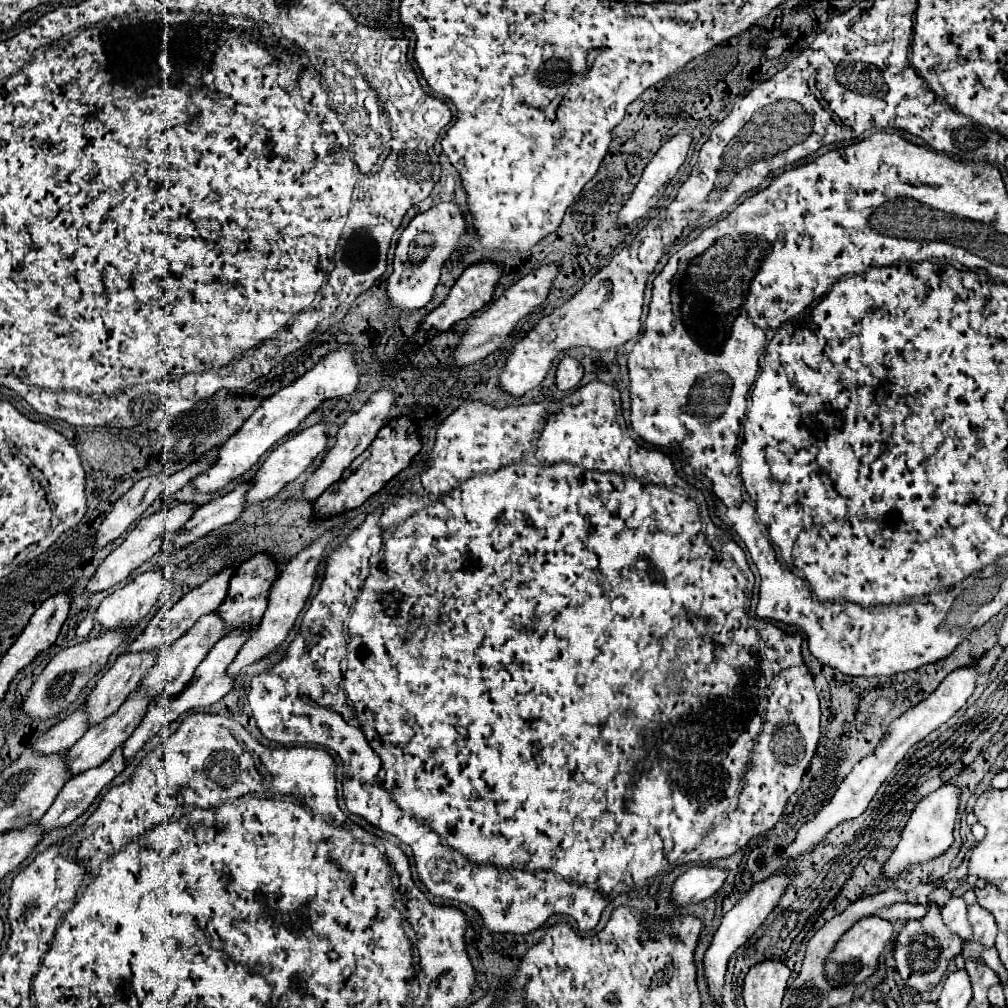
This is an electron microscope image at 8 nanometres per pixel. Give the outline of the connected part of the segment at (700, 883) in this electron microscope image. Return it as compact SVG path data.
M694 866L686 870L676 882L672 890L672 902L678 906L686 906L692 902L706 900L716 894L726 882L726 870L716 866Z

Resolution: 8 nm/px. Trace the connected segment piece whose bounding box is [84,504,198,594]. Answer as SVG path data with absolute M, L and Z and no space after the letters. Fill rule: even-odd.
M178 504L178 506L174 506L172 510L156 512L156 514L152 514L150 518L142 518L142 520L128 532L128 536L124 538L124 542L122 542L116 550L112 550L112 552L108 554L108 558L96 568L96 572L94 572L94 576L90 578L90 582L88 582L88 586L86 586L84 592L86 592L86 594L96 594L96 592L104 592L104 590L108 590L108 588L112 588L112 586L122 584L140 564L144 564L146 560L150 560L150 558L158 552L158 548L162 548L162 540L174 536L174 532L178 532L178 530L186 524L186 520L190 520L190 516L194 514L196 508L198 508L198 506L194 506L194 504Z

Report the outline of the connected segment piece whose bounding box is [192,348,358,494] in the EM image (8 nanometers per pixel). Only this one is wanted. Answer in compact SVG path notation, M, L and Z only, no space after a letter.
M340 348L336 352L330 352L312 370L308 370L304 376L300 376L292 384L278 390L274 396L266 398L254 410L254 414L240 426L240 430L236 434L232 434L222 444L222 448L216 454L216 460L212 462L212 468L208 468L206 472L192 478L196 492L208 494L208 492L222 490L230 480L236 480L244 472L248 472L268 448L272 448L278 440L288 436L324 400L350 396L356 390L356 386L358 386L358 368L356 368L356 362L354 362L354 350L352 348Z

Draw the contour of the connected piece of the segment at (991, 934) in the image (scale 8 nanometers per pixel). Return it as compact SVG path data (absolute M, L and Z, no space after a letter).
M972 904L968 906L968 922L972 926L970 942L978 942L984 948L992 948L998 932L994 916L988 910L984 910L980 904Z

